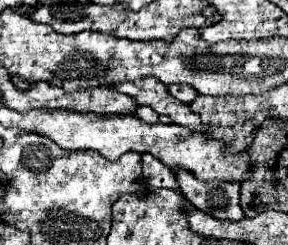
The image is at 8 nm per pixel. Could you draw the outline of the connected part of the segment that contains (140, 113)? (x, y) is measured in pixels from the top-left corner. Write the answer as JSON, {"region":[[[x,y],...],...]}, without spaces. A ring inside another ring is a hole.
{"region":[[[138,107],[138,109],[136,109],[132,115],[134,115],[136,119],[140,119],[140,121],[148,123],[148,125],[158,123],[158,113],[156,113],[154,109],[150,109],[150,107]]]}

